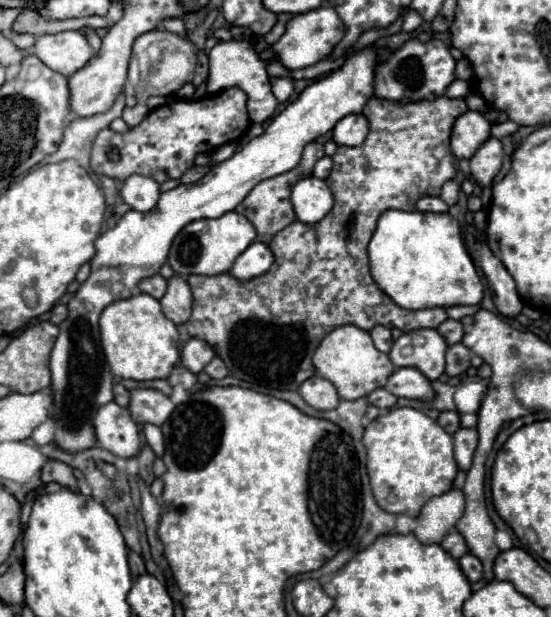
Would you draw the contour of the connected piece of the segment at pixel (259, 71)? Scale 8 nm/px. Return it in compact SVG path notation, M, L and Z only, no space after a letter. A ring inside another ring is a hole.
M230 40L230 42L218 42L210 54L210 76L208 76L208 94L218 94L226 88L240 88L246 92L248 96L248 116L254 124L262 124L264 120L268 120L276 106L278 106L278 100L274 98L272 90L270 90L270 82L268 82L268 74L266 74L266 62L258 58L258 54L254 52L254 48L244 42L244 40Z

